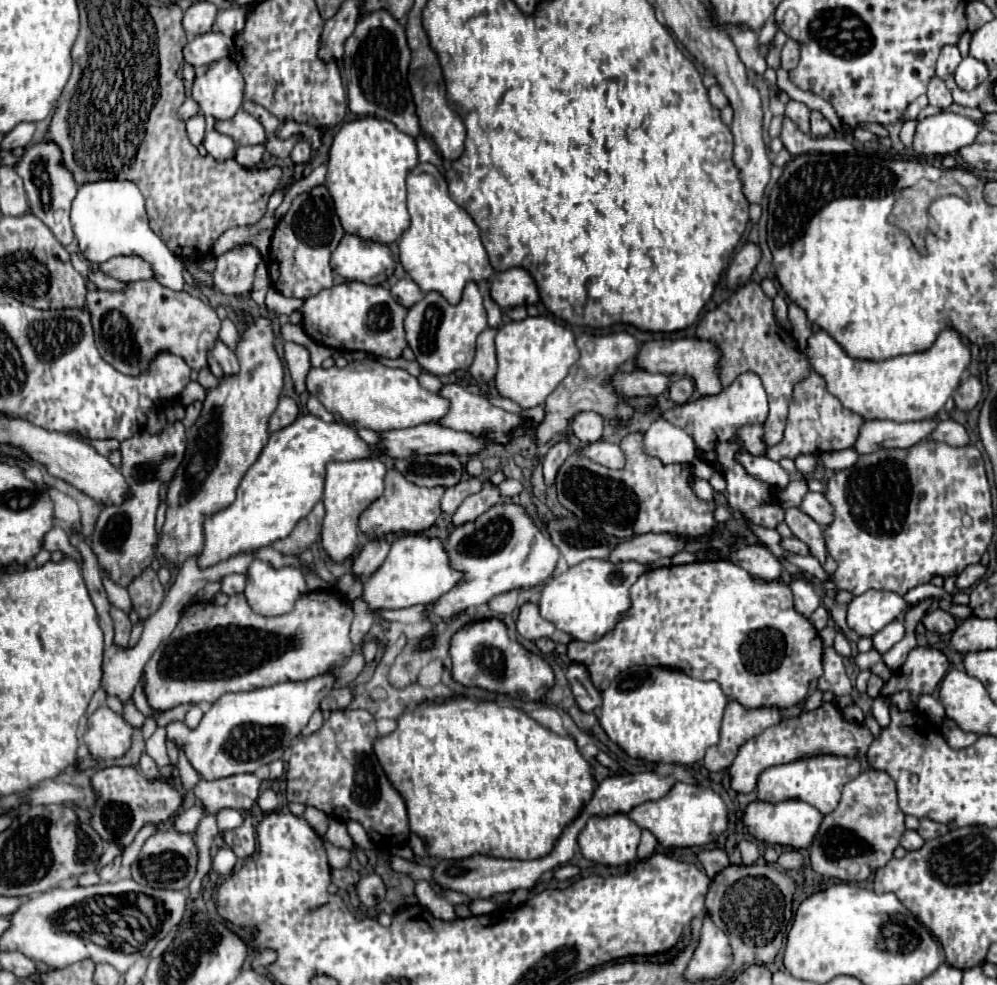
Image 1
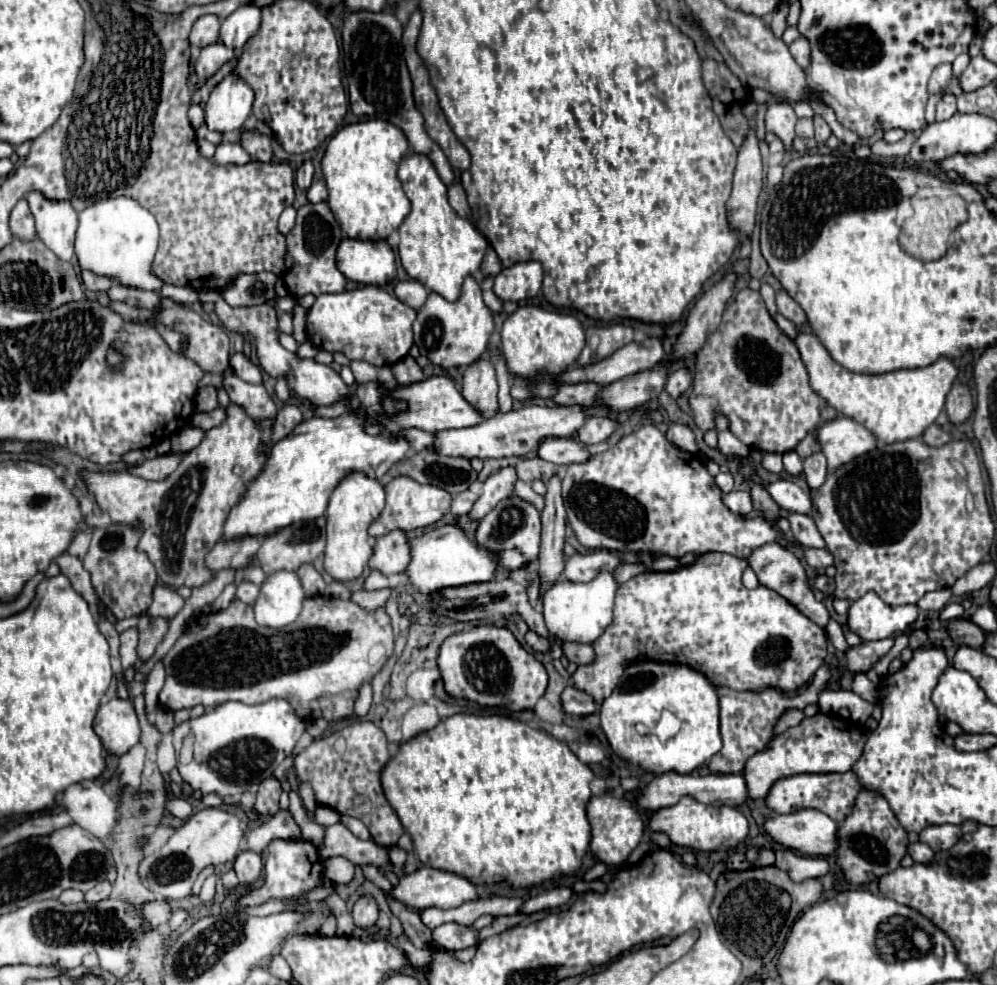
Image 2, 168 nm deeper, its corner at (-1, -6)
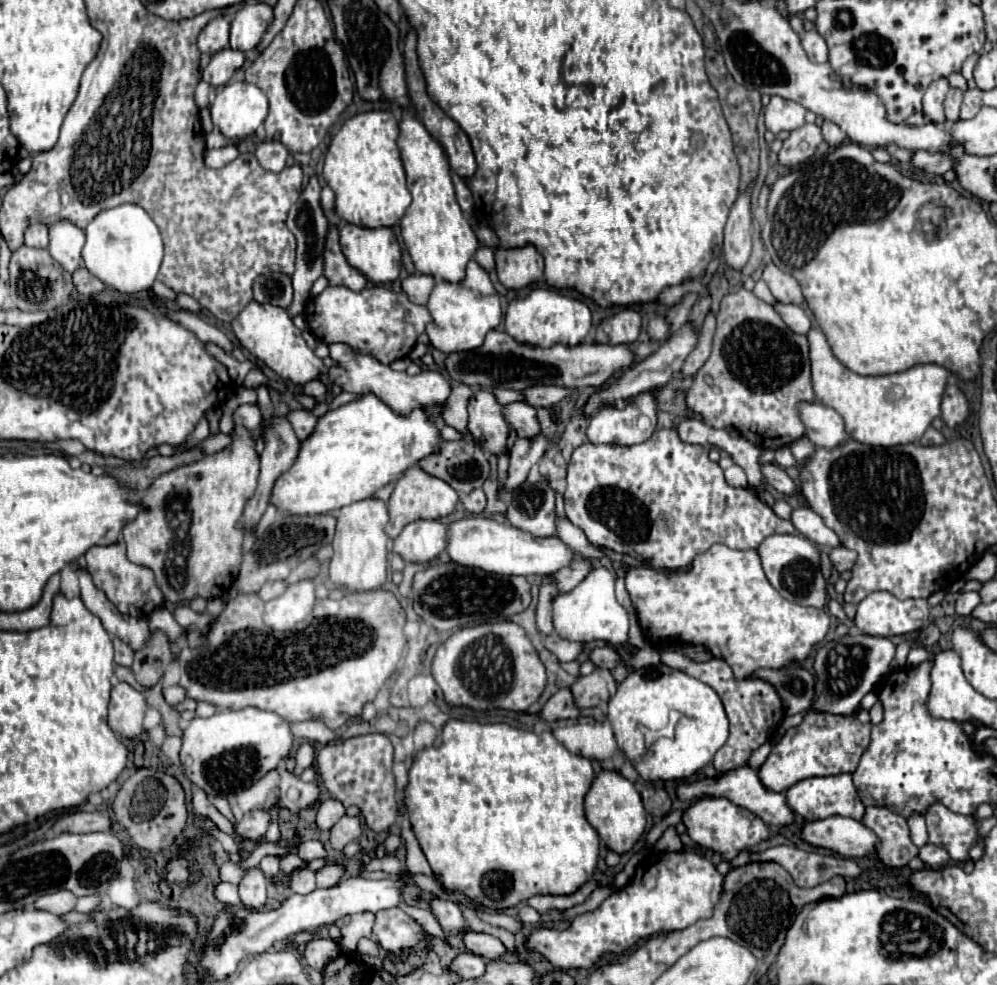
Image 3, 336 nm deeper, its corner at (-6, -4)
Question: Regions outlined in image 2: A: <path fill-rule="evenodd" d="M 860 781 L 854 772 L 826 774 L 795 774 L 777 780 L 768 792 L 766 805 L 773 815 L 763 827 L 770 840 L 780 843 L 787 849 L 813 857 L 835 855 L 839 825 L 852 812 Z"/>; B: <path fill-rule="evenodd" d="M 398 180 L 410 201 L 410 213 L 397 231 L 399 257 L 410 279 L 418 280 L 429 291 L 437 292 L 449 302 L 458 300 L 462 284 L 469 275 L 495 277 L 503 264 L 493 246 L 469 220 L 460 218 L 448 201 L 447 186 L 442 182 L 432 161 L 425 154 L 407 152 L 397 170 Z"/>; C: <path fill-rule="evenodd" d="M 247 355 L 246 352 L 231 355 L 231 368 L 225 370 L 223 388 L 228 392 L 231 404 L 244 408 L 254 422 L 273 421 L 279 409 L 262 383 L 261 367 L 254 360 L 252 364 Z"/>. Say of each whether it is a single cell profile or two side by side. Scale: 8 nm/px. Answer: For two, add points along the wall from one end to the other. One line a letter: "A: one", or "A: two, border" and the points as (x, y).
A: two, border (773, 813), (789, 813), (797, 809), (814, 808), (823, 811), (838, 825)
B: two, border (487, 243), (479, 265), (479, 272)
C: two, border (231, 368), (245, 381), (254, 384), (261, 383)

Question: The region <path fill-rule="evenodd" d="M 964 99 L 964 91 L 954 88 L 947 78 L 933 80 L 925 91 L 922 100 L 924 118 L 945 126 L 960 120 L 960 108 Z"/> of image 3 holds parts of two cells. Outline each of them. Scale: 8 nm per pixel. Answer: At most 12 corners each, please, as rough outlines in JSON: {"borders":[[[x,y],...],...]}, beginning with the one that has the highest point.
{"borders":[[[933,80],[922,100],[926,121],[947,124],[943,102],[951,87]],[[951,87],[943,102],[947,124],[960,120],[964,91]]]}

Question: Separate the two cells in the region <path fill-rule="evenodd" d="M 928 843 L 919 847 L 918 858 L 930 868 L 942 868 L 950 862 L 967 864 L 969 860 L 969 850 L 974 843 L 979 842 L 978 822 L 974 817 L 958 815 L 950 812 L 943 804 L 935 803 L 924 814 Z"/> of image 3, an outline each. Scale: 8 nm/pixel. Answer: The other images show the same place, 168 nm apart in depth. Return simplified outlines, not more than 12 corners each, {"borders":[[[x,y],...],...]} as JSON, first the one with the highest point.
{"borders":[[[933,804],[924,818],[928,843],[967,864],[980,840],[977,820]],[[931,843],[919,847],[926,867],[940,869],[952,862],[945,849]]]}

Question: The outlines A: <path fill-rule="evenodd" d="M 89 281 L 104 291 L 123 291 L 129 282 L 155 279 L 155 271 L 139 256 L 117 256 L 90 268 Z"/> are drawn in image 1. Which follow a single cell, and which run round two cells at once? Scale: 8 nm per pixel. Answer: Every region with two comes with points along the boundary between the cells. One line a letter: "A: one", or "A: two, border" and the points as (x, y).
A: two, border (98, 267), (108, 275), (119, 279), (125, 285)

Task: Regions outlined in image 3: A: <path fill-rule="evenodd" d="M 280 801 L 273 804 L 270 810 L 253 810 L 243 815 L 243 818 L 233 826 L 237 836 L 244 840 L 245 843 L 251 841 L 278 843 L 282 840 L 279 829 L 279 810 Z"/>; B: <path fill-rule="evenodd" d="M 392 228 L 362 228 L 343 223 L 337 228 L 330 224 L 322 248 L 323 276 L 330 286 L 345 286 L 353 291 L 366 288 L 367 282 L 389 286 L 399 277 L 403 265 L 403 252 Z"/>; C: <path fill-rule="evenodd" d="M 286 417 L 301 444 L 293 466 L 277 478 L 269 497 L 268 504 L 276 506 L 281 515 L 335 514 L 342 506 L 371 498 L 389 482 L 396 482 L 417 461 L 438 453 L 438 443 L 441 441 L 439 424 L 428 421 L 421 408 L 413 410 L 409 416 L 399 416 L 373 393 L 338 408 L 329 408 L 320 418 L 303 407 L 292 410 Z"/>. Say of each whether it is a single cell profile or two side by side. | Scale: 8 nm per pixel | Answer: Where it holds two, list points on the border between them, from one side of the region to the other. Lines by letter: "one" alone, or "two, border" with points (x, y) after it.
A: two, border (267, 811), (269, 822), (263, 839)
B: two, border (340, 228), (339, 244), (344, 259), (368, 280)
C: two, border (318, 418), (310, 434), (301, 441)

